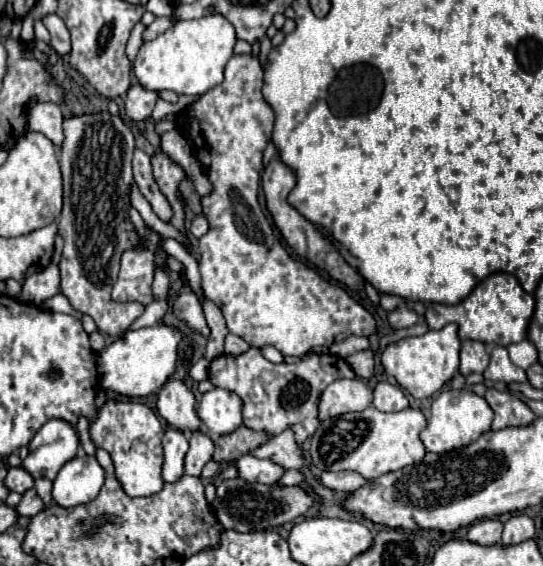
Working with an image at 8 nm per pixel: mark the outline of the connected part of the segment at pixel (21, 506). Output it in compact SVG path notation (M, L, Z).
M28 489L24 495L22 495L22 501L18 503L18 507L16 507L16 513L18 515L28 515L28 517L34 517L36 513L40 513L42 511L42 501L40 501L40 497L36 495L36 491L34 489Z

